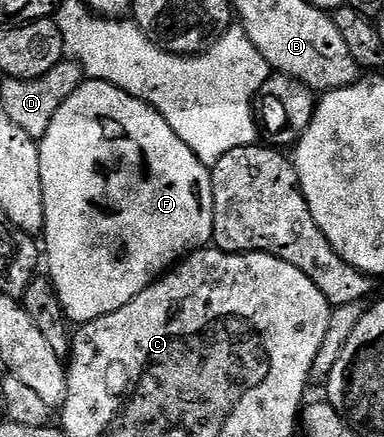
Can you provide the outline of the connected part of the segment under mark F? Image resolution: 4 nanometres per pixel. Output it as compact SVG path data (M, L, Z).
M84 80L73 92L73 96L69 96L69 100L65 100L57 108L57 116L53 116L53 124L49 124L49 132L45 132L45 136L39 142L39 155L41 156L41 188L43 189L43 200L45 202L45 214L43 220L43 232L41 235L42 245L45 247L45 266L47 262L46 273L51 279L51 283L55 285L55 294L59 297L59 303L63 306L63 312L67 315L72 323L82 324L84 322L92 322L101 316L109 316L109 312L117 312L117 308L125 308L125 304L129 304L129 300L133 300L141 292L145 292L145 288L149 288L155 283L157 278L162 278L172 266L176 265L180 260L187 257L188 254L204 249L213 239L213 188L211 187L211 171L199 157L184 147L181 136L177 136L177 132L173 132L173 128L169 128L165 124L163 118L149 104L145 104L141 100L137 100L133 96L129 96L129 92L125 92L121 88L117 88L108 82L97 82L94 80Z

